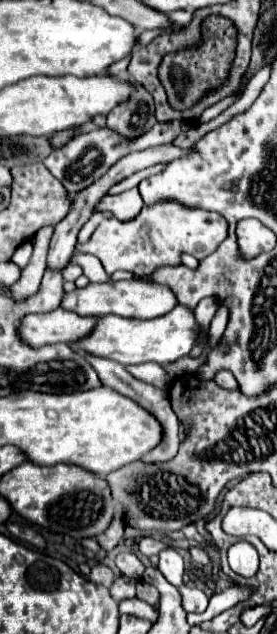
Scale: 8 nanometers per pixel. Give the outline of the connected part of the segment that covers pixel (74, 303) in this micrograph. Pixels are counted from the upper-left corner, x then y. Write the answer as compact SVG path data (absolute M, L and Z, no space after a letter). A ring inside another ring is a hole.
M120 280L120 282L104 282L104 284L88 284L86 288L76 288L74 292L66 292L60 304L64 310L76 312L78 316L106 316L106 314L116 314L124 318L158 318L166 312L170 312L176 306L176 298L170 292L168 286L160 286L154 282L146 280Z

